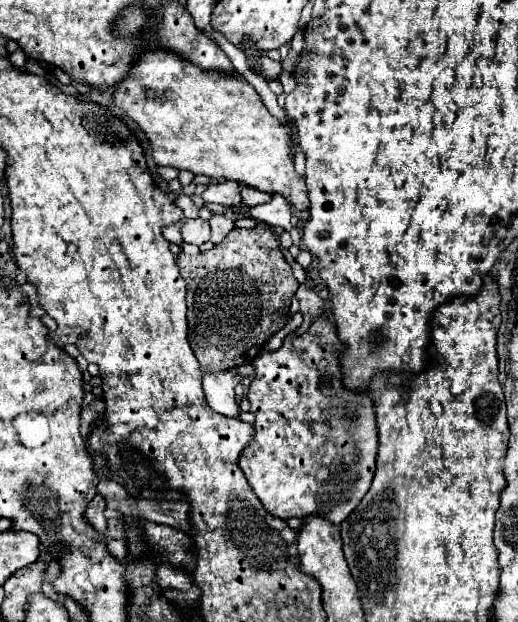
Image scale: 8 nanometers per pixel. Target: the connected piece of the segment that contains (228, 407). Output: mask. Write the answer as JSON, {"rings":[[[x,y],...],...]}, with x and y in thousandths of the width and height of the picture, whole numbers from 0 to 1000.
{"rings":[[[446,596],[427,600],[396,600],[392,606],[392,625],[403,654],[415,664],[427,664],[434,670],[461,674],[461,651],[454,645],[454,619],[465,616],[461,606],[454,606]]]}

